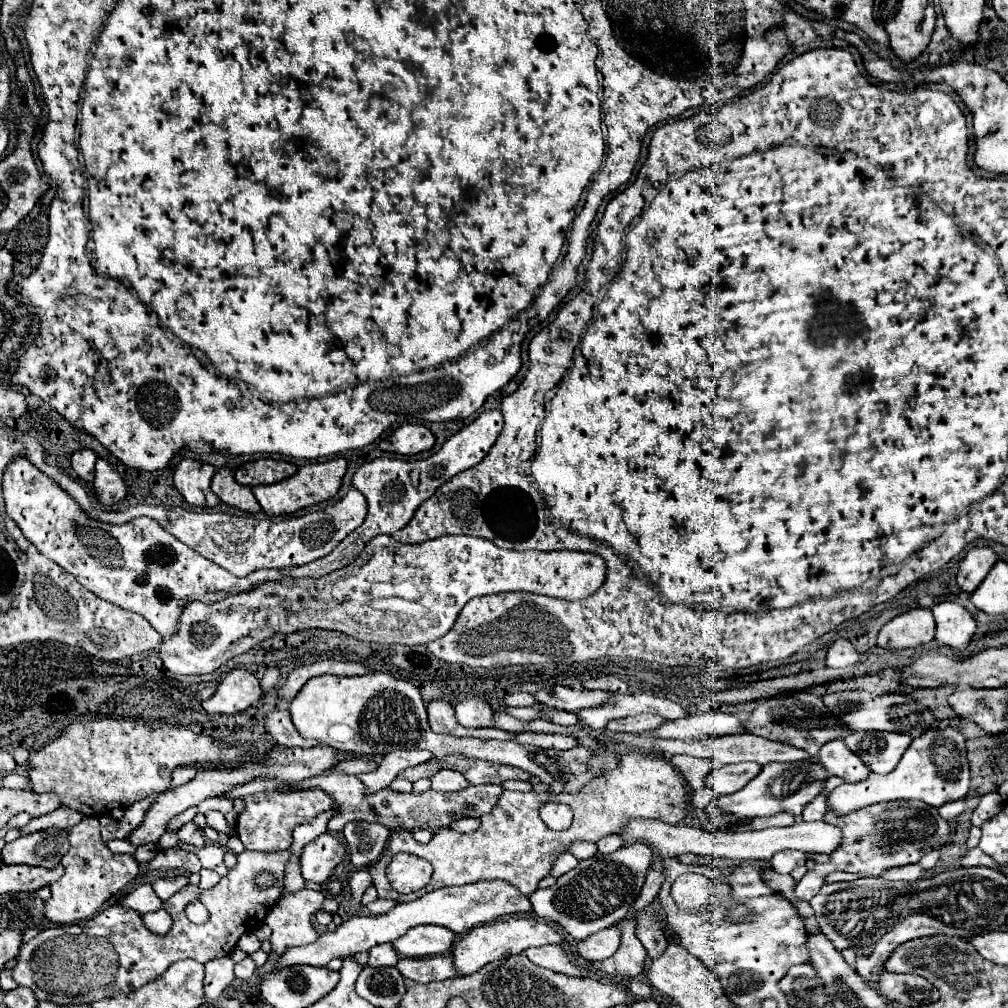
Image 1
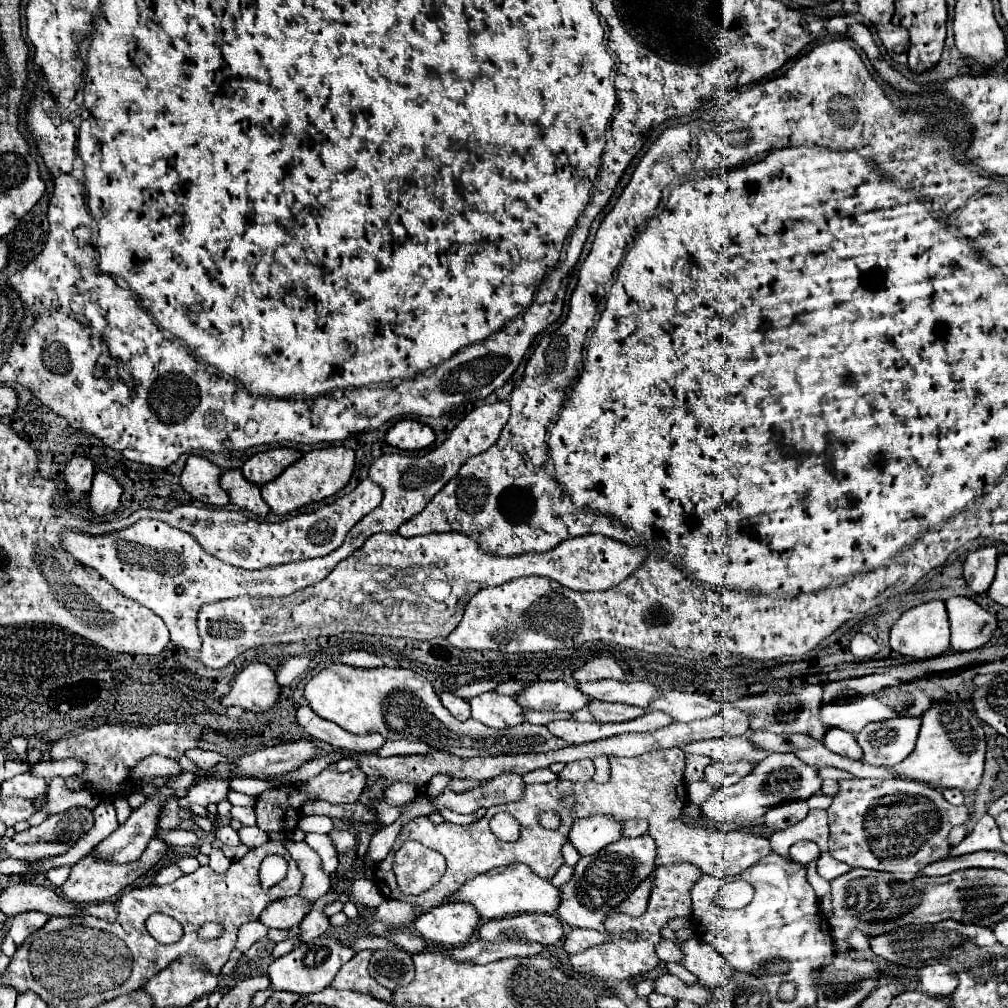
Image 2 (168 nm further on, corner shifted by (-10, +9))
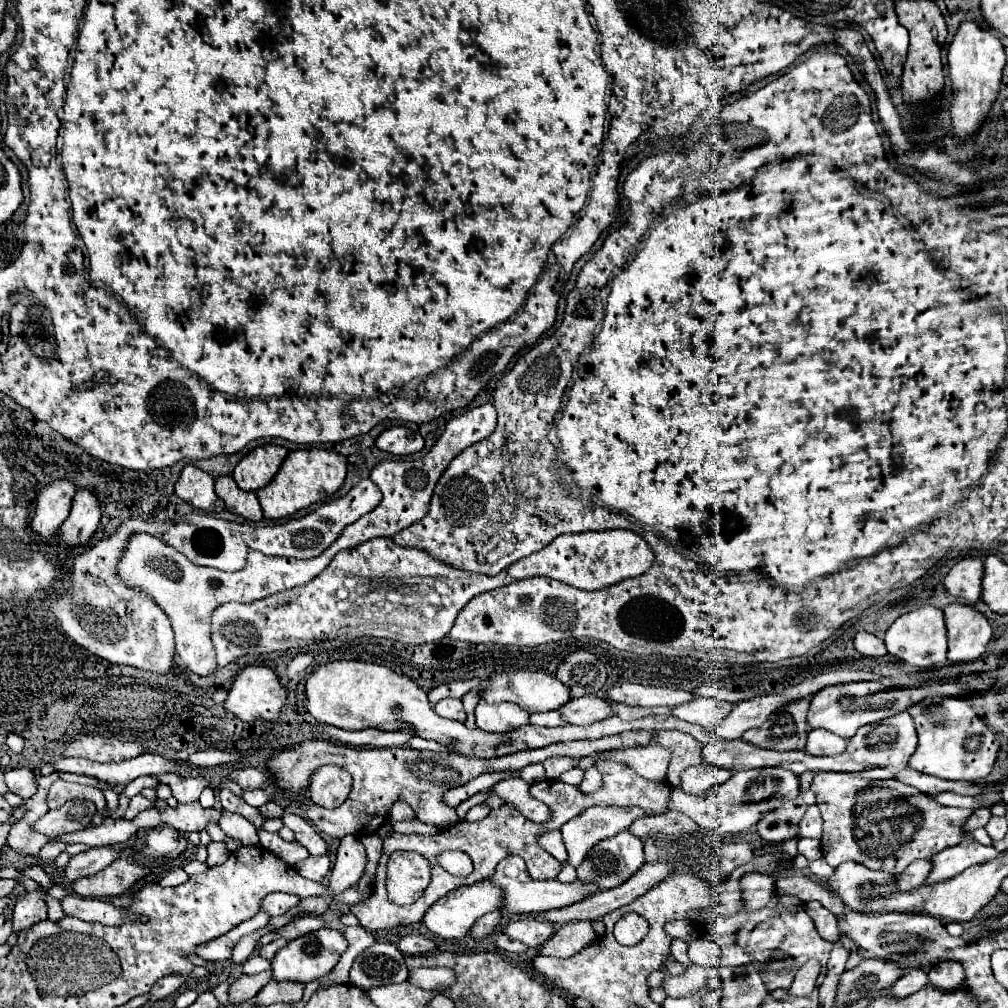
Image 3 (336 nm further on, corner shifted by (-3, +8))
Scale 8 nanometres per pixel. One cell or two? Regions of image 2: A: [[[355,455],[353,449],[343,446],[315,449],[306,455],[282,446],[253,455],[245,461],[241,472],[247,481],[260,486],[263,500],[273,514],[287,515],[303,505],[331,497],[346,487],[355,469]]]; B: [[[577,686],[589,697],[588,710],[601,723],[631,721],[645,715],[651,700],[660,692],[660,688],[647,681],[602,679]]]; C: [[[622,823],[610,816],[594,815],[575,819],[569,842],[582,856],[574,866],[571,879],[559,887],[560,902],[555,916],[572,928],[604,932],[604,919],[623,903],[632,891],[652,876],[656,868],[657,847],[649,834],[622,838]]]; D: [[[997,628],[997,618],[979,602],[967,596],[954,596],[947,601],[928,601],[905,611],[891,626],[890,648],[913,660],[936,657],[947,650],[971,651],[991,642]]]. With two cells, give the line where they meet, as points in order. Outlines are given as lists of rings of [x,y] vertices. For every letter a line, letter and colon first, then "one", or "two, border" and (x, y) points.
A: two, border (302, 456), (287, 466), (275, 478), (259, 485)
B: two, border (590, 700), (635, 704), (645, 710)
C: two, border (621, 838), (614, 840), (592, 854), (582, 856)
D: two, border (944, 601), (949, 623), (950, 649)

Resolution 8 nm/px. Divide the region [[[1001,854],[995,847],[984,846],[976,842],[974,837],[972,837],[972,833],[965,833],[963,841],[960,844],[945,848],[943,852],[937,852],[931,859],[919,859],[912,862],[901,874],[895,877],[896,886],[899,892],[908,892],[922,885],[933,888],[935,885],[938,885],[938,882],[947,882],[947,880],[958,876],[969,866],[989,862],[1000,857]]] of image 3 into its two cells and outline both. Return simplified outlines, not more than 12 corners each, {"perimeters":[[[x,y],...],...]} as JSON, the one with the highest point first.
{"perimeters":[[[972,833],[931,857],[924,885],[947,882],[974,864],[1000,857]],[[931,859],[912,862],[895,877],[899,892],[924,885]]]}

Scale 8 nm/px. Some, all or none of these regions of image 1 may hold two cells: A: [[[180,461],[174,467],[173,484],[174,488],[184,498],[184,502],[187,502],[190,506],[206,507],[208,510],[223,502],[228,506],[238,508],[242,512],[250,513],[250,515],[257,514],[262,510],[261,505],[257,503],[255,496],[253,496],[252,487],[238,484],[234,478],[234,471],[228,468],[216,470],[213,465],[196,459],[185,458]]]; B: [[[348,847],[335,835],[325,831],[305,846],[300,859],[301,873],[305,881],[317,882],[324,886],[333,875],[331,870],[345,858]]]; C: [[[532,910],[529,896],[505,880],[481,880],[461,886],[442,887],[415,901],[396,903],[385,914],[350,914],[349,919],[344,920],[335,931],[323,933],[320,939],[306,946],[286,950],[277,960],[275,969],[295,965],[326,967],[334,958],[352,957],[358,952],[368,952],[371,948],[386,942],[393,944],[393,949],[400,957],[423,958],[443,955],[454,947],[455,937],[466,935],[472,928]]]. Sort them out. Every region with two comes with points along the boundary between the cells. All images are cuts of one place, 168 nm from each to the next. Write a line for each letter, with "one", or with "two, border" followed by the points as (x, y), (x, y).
A: two, border (216, 470), (211, 478), (210, 489), (221, 501)
B: one
C: two, border (459, 935), (449, 927), (427, 923), (411, 927), (391, 942)

